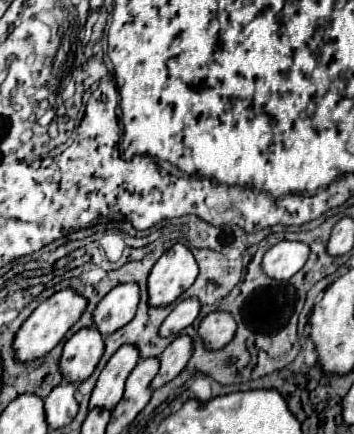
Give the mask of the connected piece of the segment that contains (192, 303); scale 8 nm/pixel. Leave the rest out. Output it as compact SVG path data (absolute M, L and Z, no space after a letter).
M183 299L163 321L159 327L161 337L175 337L179 335L185 327L189 327L199 315L199 301L195 299Z

